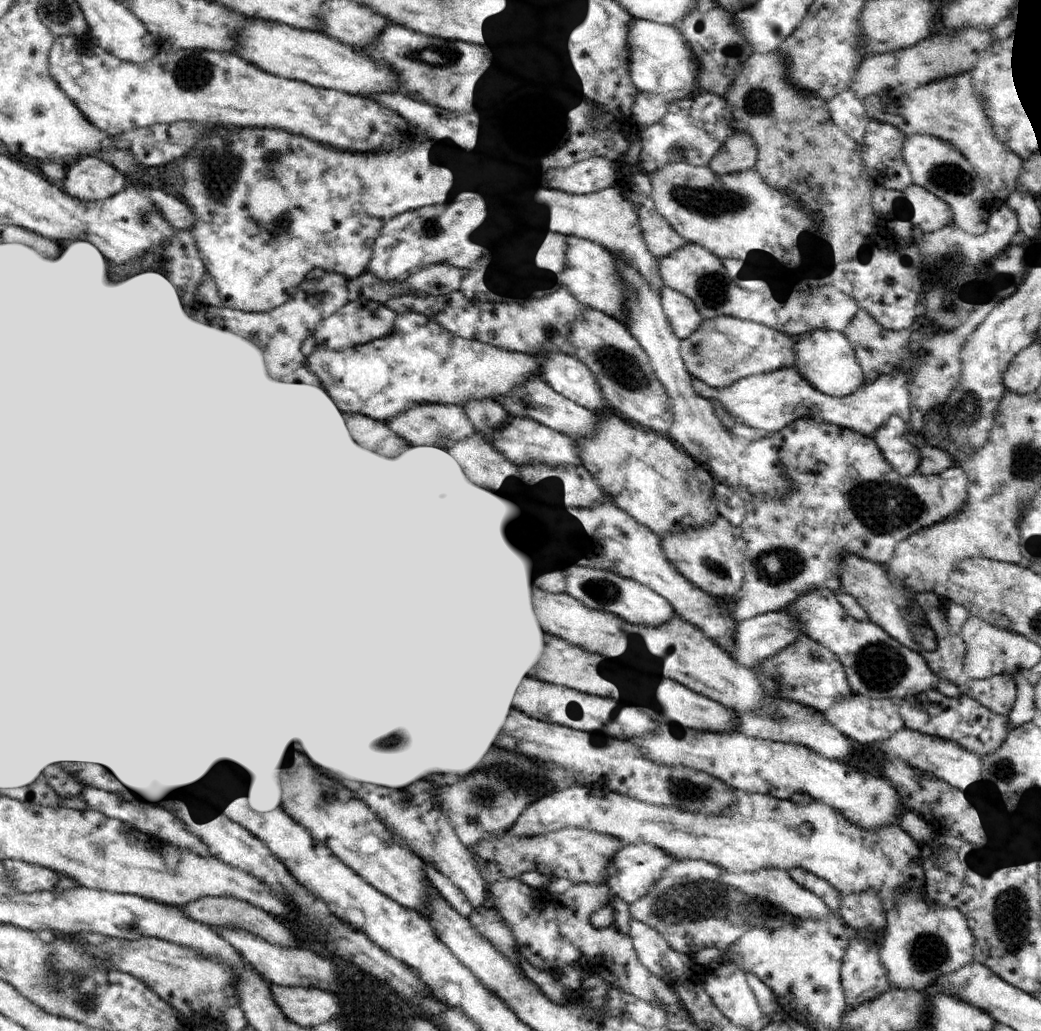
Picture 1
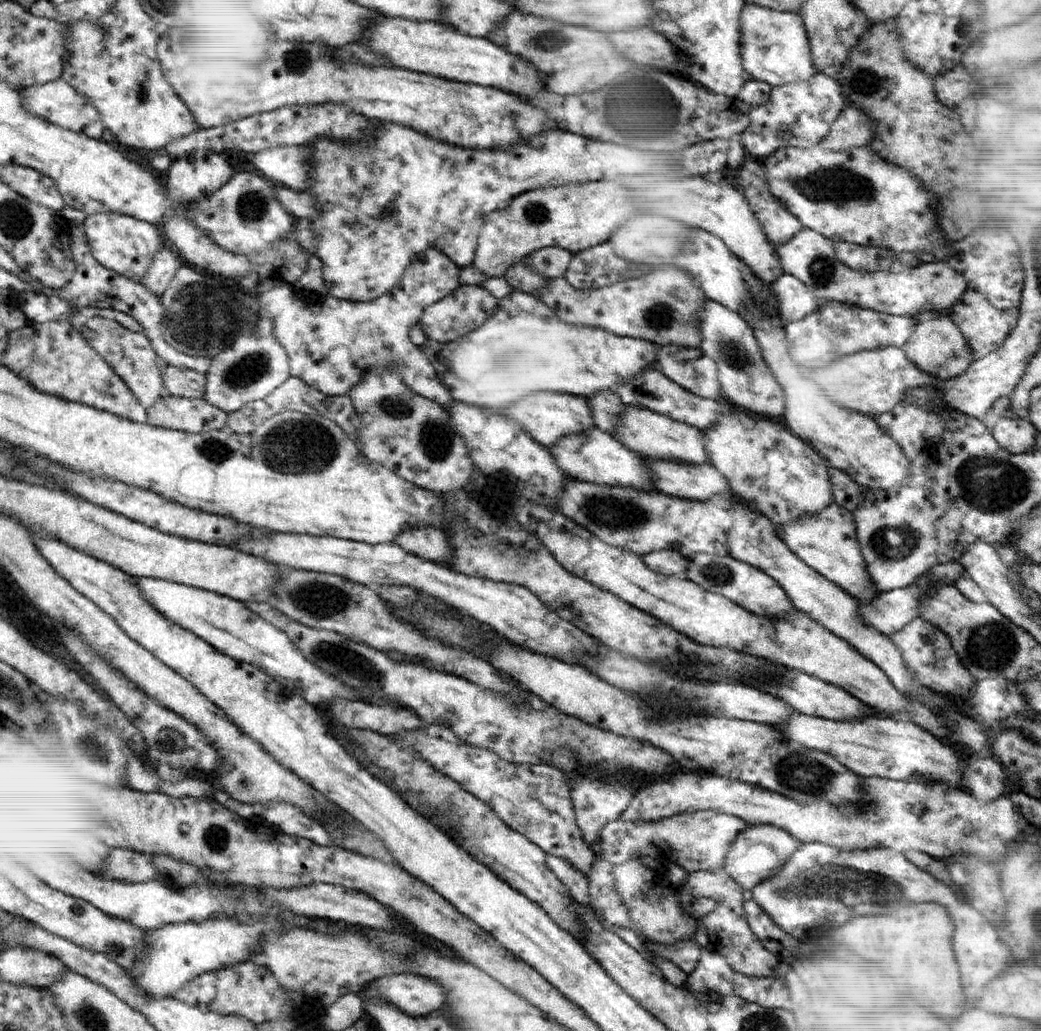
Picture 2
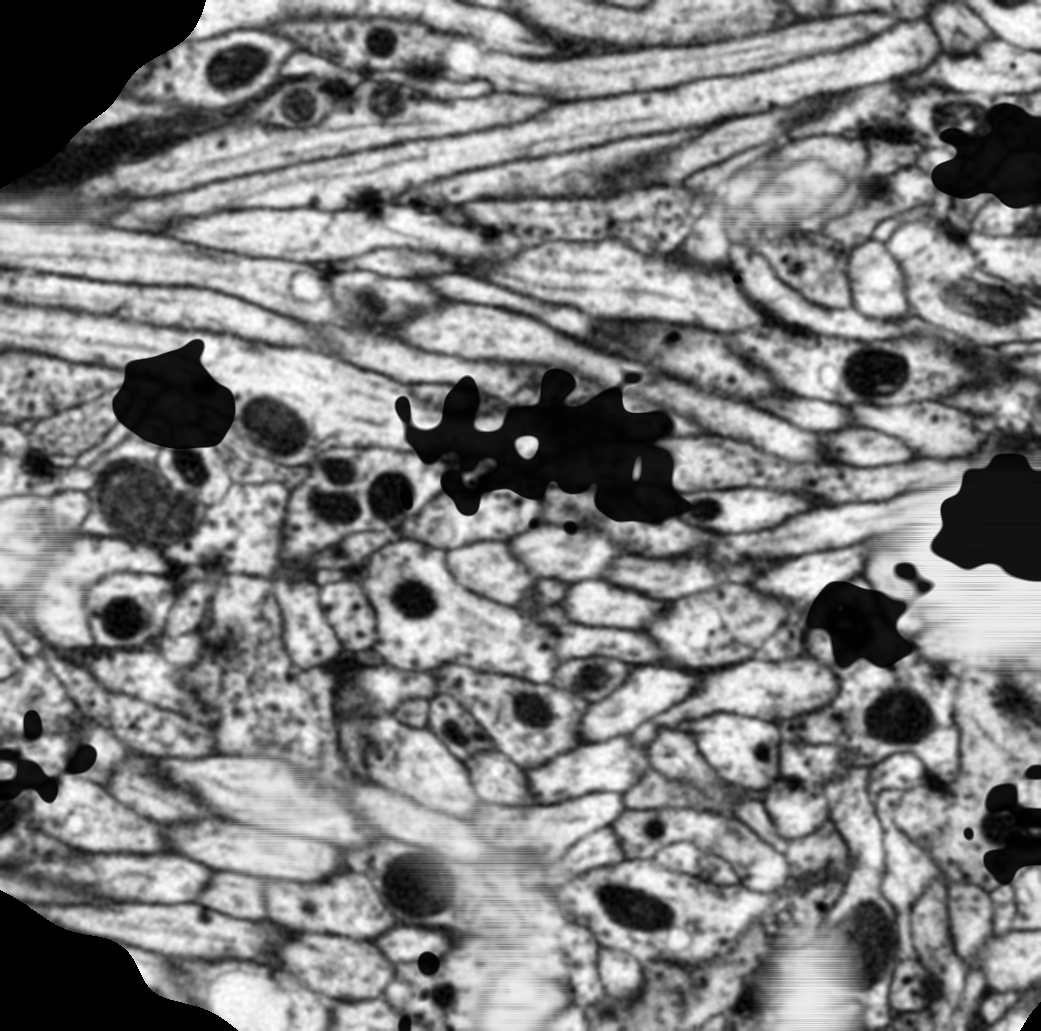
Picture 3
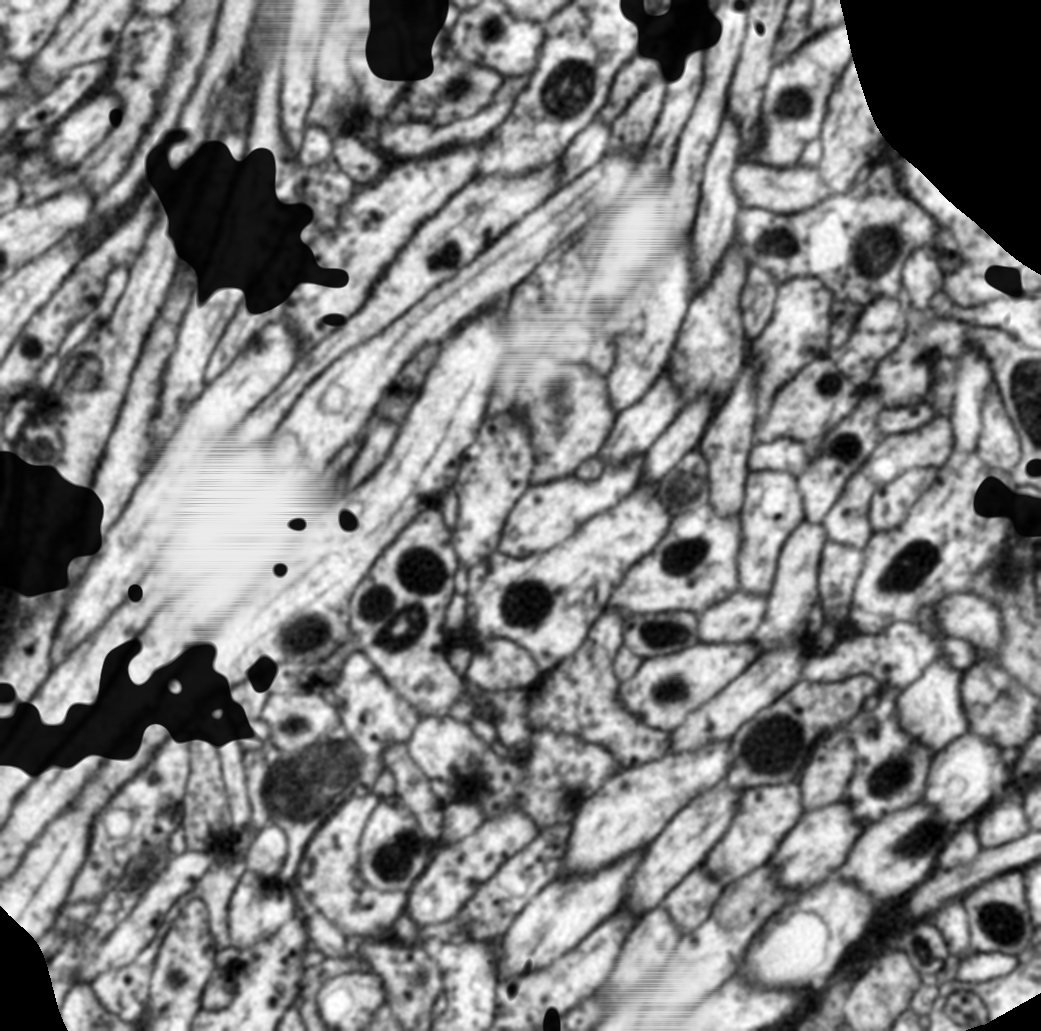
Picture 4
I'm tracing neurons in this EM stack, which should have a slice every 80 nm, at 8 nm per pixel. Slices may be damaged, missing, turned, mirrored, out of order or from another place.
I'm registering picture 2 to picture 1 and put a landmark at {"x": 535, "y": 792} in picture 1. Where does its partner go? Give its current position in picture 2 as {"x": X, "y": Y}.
{"x": 647, "y": 776}

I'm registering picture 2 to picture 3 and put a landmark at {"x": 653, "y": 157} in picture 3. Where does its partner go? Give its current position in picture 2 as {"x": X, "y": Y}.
{"x": 511, "y": 862}

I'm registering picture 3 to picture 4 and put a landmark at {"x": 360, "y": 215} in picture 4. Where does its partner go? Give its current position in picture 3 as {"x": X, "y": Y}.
{"x": 665, "y": 259}

